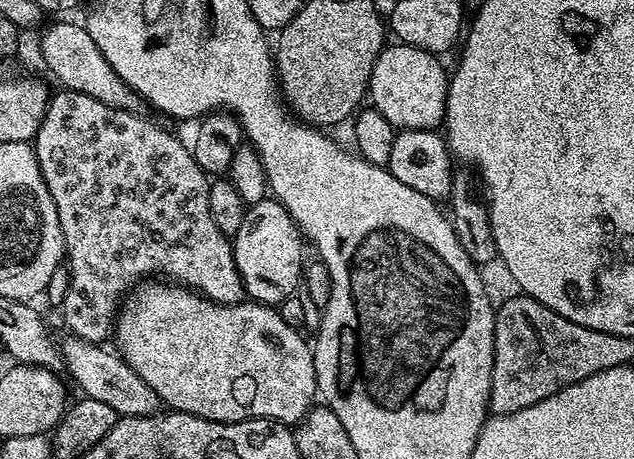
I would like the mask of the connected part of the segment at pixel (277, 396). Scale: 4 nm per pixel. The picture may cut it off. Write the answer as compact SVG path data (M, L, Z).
M147 279L130 290L120 307L112 334L113 340L118 340L117 352L126 360L128 367L132 367L132 371L136 371L136 375L140 375L140 379L144 379L144 383L148 383L148 387L156 391L159 402L163 406L170 405L166 407L171 410L191 413L220 423L236 423L253 417L268 417L272 421L281 421L284 425L294 427L315 404L318 384L314 378L314 355L311 346L302 338L303 334L299 330L288 327L288 323L284 323L284 319L273 305L260 305L249 299L243 299L239 305L221 305L209 296L177 283L167 283L162 279Z

